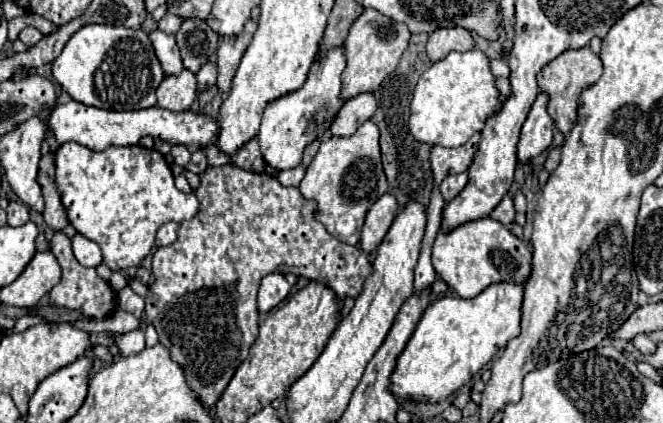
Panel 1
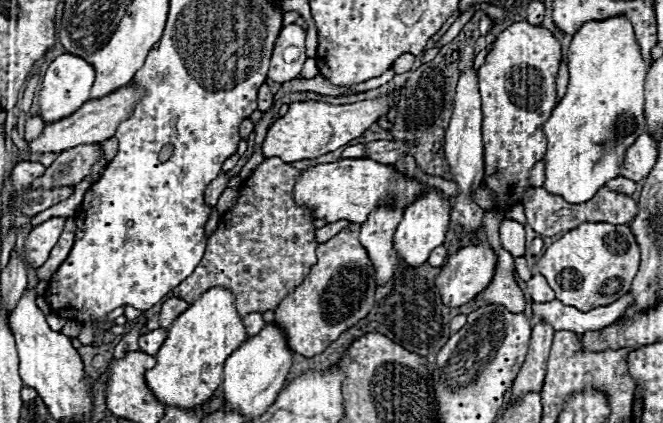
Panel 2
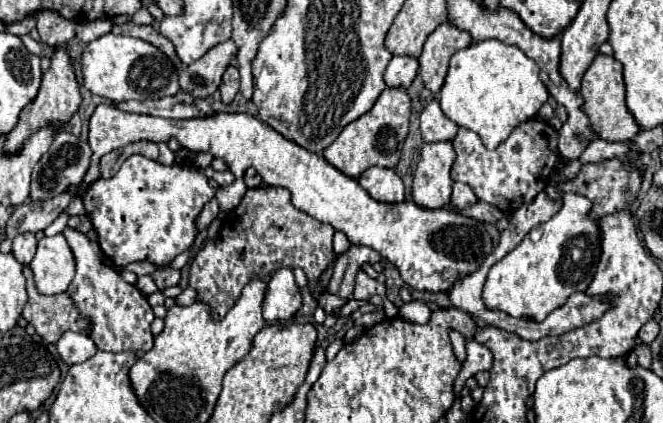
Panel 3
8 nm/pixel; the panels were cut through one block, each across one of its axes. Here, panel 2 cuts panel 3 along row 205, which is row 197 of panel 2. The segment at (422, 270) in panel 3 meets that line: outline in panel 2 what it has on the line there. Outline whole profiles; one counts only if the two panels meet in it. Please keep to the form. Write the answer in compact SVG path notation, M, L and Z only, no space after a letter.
M344 158L330 164L318 164L308 170L302 170L294 184L294 202L308 208L314 218L326 220L328 224L336 220L348 220L362 224L374 206L378 204L402 204L408 206L416 196L426 190L420 182L402 176L396 168L364 160L364 158Z

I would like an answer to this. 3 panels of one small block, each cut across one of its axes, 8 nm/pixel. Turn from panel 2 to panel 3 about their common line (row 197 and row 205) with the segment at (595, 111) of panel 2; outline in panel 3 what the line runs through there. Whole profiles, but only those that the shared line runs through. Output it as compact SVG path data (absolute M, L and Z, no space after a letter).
M548 184L546 194L550 200L562 202L562 208L548 220L538 226L534 226L524 240L496 266L490 268L486 286L484 286L484 304L490 310L502 310L510 314L512 318L530 318L530 320L544 320L554 308L560 308L566 304L568 296L576 292L584 292L588 284L592 282L592 276L596 274L596 264L600 262L600 224L598 220L590 218L592 202L586 196L574 194L574 192L562 192L558 186Z

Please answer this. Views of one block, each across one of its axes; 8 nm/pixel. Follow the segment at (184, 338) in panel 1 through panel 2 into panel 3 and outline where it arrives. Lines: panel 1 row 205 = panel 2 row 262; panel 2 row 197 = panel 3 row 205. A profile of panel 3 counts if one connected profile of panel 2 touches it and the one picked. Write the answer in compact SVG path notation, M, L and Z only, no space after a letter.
M248 188L240 206L226 214L218 238L214 242L206 240L204 248L192 260L190 286L196 288L198 300L210 306L212 318L220 320L236 304L242 288L252 278L268 278L284 266L304 268L320 306L326 312L336 312L346 302L340 296L320 292L316 284L322 270L334 260L332 234L334 228L330 224L318 222L316 218L294 208L286 188Z

